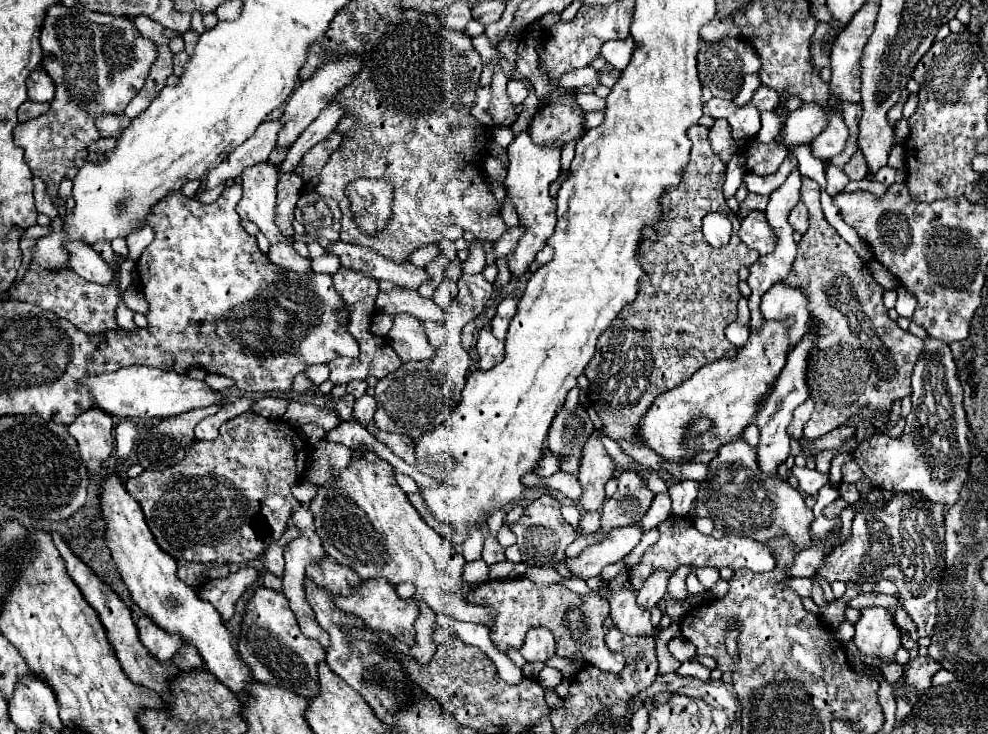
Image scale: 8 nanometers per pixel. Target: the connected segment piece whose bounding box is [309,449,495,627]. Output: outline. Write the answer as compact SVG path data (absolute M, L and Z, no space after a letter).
M361 449L357 461L319 487L309 509L315 515L315 527L325 553L337 563L355 569L361 579L383 577L393 585L409 581L417 587L415 599L423 599L433 611L491 627L493 609L465 603L465 595L459 591L465 557L453 549L449 539L441 537L421 519L393 475L395 471L387 461L369 449Z

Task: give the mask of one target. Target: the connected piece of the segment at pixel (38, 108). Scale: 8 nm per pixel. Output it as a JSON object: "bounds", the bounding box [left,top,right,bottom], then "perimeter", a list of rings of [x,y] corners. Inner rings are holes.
{"bounds":[17,101,49,121],"perimeter":[[[25,101],[25,105],[21,105],[21,109],[17,111],[17,117],[19,121],[27,121],[27,119],[33,119],[33,117],[39,117],[43,113],[47,113],[49,109],[49,103],[31,103],[31,101]]]}

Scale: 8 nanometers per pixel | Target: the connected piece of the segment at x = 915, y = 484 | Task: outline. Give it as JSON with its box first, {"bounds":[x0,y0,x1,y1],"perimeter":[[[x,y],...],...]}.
{"bounds":[853,335,971,507],"perimeter":[[[927,335],[923,339],[921,357],[915,363],[913,371],[913,411],[907,415],[907,425],[901,439],[891,439],[889,435],[873,435],[859,449],[853,453],[857,465],[865,471],[874,487],[883,487],[889,491],[921,491],[927,499],[937,501],[945,507],[953,505],[959,497],[961,485],[967,481],[969,475],[969,461],[971,461],[971,445],[969,445],[969,423],[965,419],[963,409],[963,389],[957,381],[957,367],[953,361],[953,353],[947,343],[937,341],[935,337]]]}

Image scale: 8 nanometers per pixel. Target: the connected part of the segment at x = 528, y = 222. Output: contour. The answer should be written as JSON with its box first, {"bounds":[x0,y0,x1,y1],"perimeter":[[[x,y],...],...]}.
{"bounds":[503,131,561,277],"perimeter":[[[521,131],[513,139],[513,143],[507,147],[507,155],[509,155],[509,171],[503,185],[505,185],[509,201],[513,203],[519,215],[519,225],[525,229],[517,249],[507,255],[507,265],[513,277],[523,277],[529,271],[529,265],[533,263],[535,253],[545,247],[547,237],[553,235],[553,229],[557,225],[555,201],[549,195],[549,185],[559,177],[561,151],[535,145],[531,141],[531,135],[527,131]]]}

